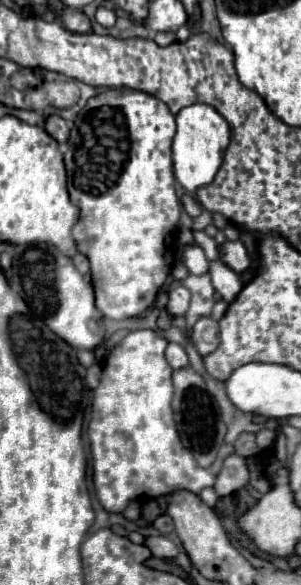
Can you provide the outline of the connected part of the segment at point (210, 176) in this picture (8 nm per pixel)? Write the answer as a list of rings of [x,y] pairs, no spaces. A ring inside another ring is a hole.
[[[194,103],[184,107],[176,115],[176,135],[172,143],[172,159],[174,159],[174,175],[176,181],[188,191],[196,193],[200,187],[210,185],[224,161],[226,147],[230,143],[230,125],[226,119],[210,105]]]

